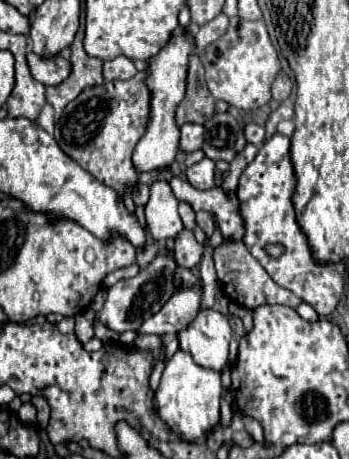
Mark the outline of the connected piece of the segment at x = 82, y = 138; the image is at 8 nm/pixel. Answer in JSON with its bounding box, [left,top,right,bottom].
[54,72,150,196]

